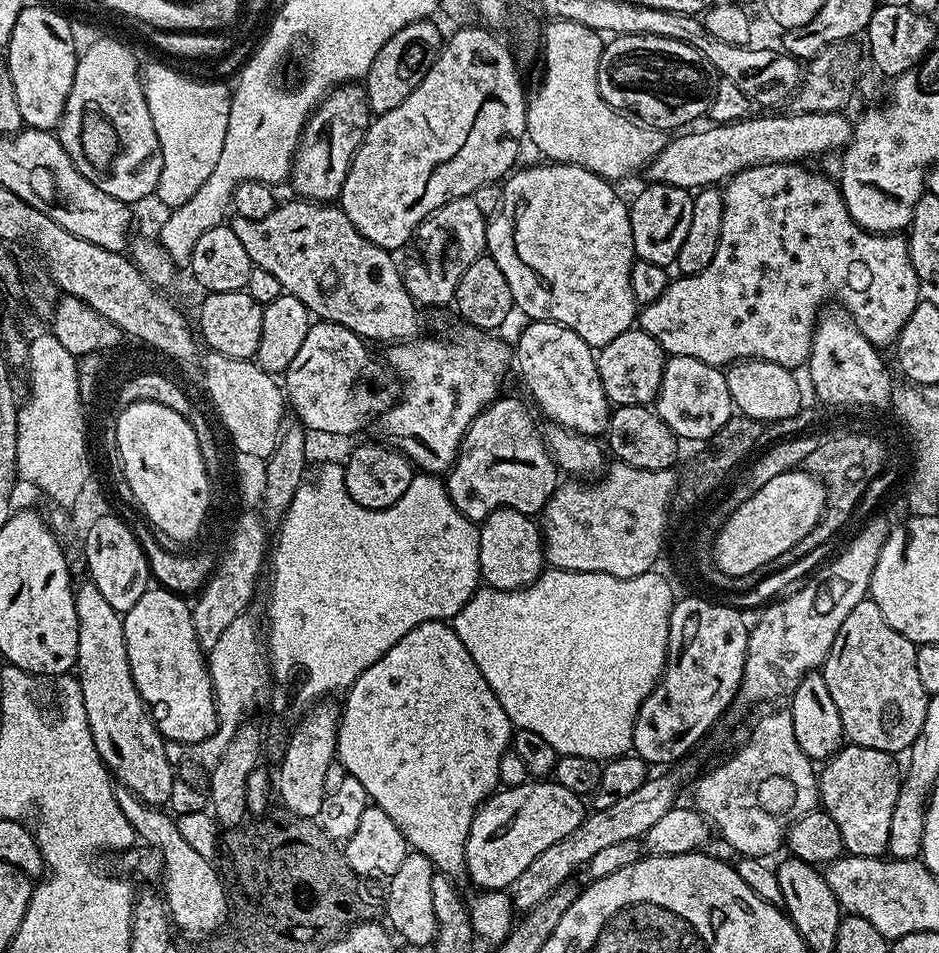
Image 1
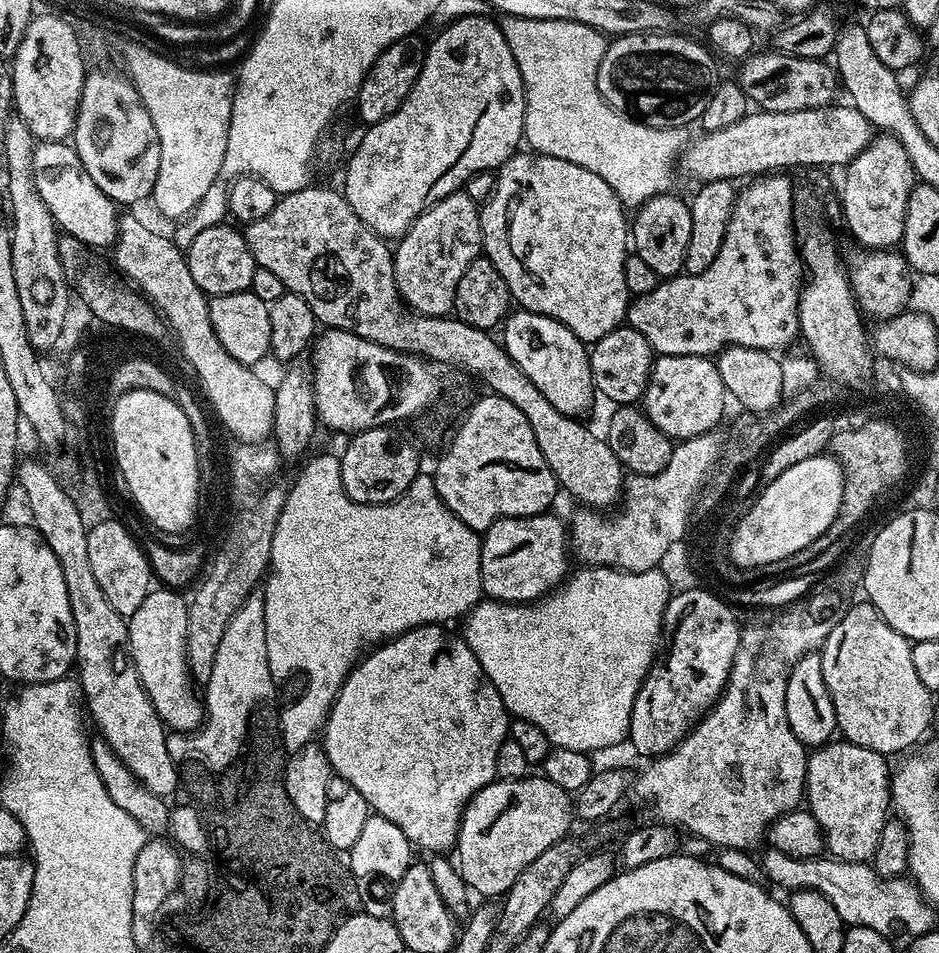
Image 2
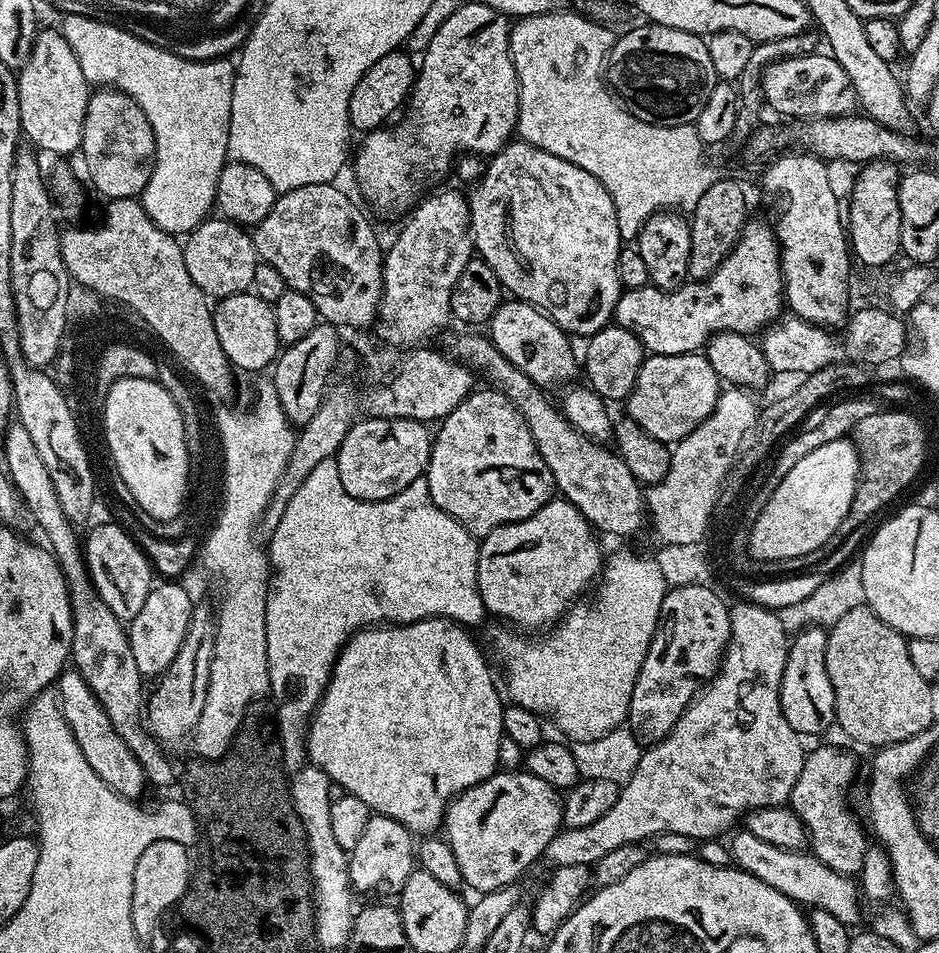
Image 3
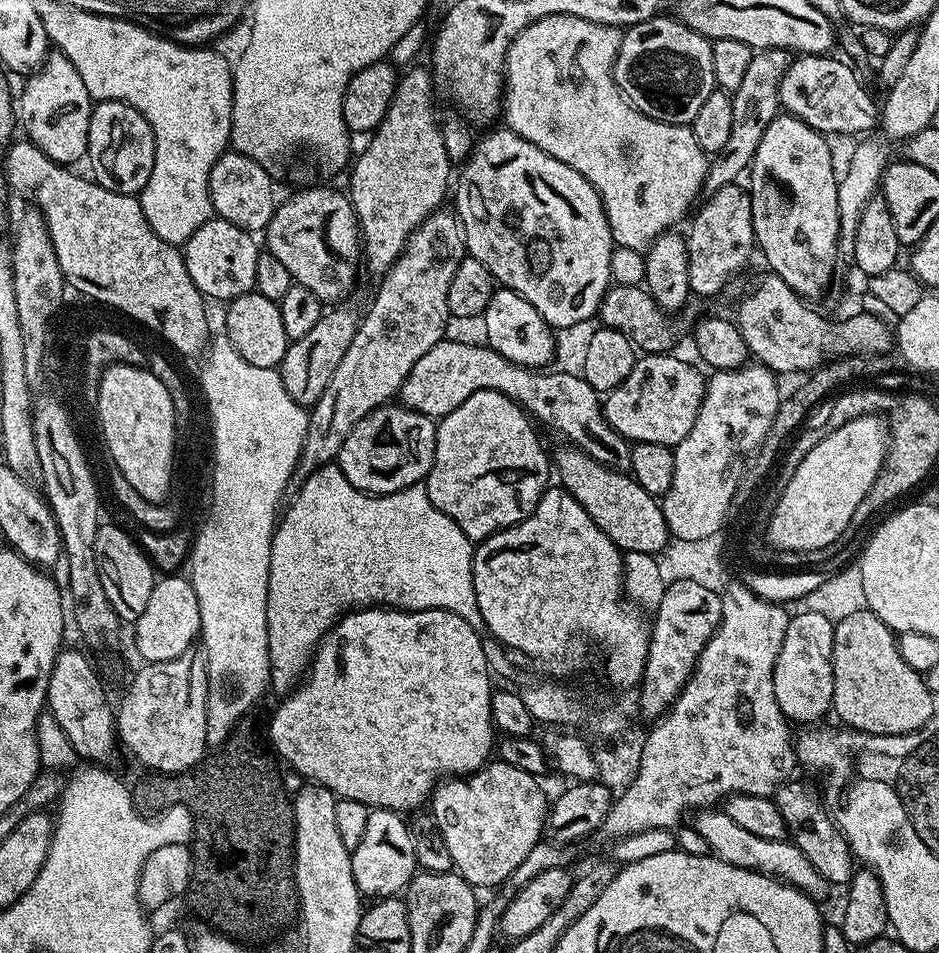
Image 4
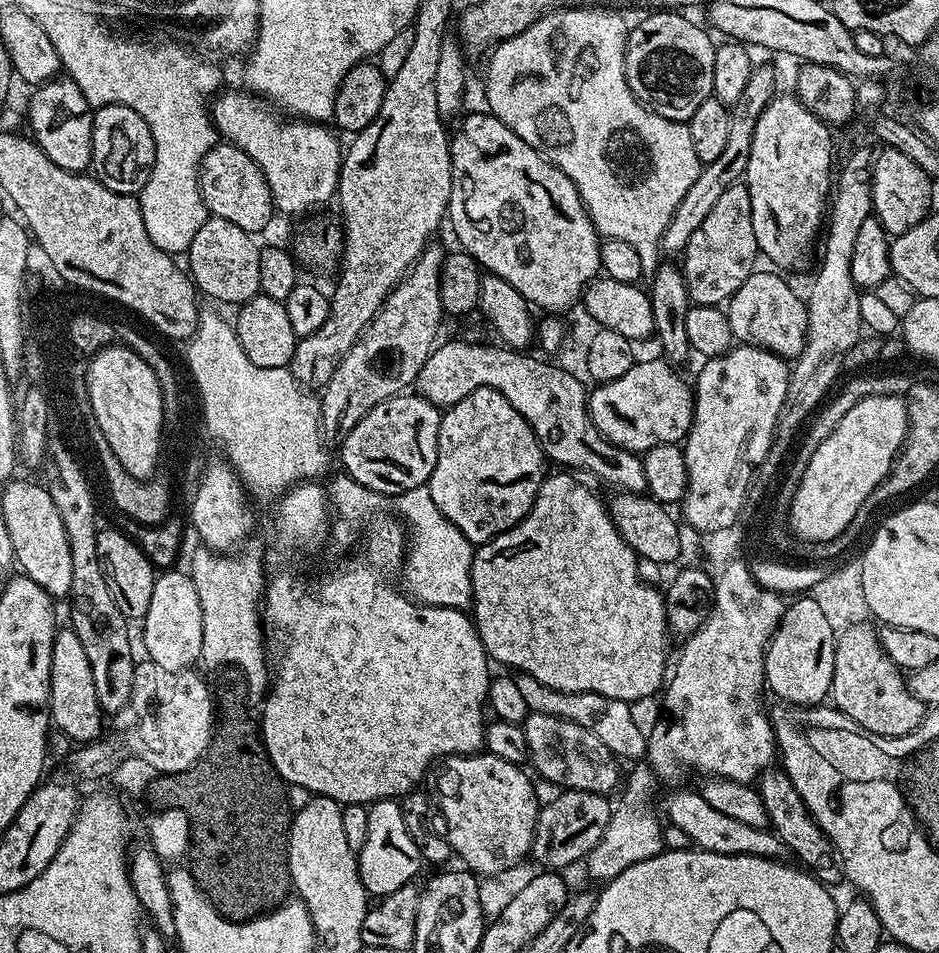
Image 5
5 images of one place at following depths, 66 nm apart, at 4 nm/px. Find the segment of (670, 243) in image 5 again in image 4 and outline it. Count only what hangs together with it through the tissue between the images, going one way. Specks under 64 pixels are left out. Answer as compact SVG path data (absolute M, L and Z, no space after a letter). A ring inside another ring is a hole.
M761 48L753 51L750 66L738 90L731 93L733 121L730 135L727 136L726 146L709 159L703 187L705 193L711 194L722 190L722 186L737 183L741 179L740 175L743 172L745 175L751 169L758 142L762 142L762 134L766 134L766 126L774 117L781 115L779 86L793 59L793 53L787 48Z

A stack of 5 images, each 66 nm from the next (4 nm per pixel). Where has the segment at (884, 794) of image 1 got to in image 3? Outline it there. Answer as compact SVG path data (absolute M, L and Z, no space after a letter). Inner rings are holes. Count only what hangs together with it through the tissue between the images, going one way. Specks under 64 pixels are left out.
M824 744L813 752L811 749L805 755L798 782L794 782L790 801L794 814L798 814L798 818L804 824L806 840L812 855L817 856L826 866L830 866L830 870L838 870L838 874L850 877L859 873L862 858L866 858L866 850L870 846L870 836L861 817L859 820L848 809L848 787L855 776L854 753L847 752L844 748L835 748L832 744Z

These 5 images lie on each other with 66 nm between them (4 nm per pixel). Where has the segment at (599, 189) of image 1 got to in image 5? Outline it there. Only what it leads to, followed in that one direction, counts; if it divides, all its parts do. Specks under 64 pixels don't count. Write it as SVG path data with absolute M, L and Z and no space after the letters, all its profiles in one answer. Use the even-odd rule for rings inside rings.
M484 110L470 113L461 122L460 129L451 133L450 143L452 146L452 189L450 190L447 219L450 224L452 220L452 232L456 235L457 242L460 243L457 245L472 255L485 273L510 282L510 286L514 286L514 290L518 290L524 295L524 299L528 301L529 305L536 307L537 304L538 307L545 308L545 313L548 314L564 314L567 308L572 308L575 304L577 307L581 303L584 289L597 279L598 273L601 271L600 245L602 237L597 232L594 222L588 217L588 211L574 182L570 182L570 178L566 174L562 174L562 170L558 170L538 150L534 150L526 142L522 142L522 138L518 138L518 134L514 134L514 130L510 130L510 126L506 126L497 116Z

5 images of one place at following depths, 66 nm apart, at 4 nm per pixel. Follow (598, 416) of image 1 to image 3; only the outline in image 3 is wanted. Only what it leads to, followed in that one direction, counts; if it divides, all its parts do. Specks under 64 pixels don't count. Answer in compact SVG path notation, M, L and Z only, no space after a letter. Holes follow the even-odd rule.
M508 298L505 299L504 303L500 305L500 309L496 311L491 318L490 321L490 329L492 328L492 332L490 331L490 339L492 341L493 346L498 349L498 351L503 354L510 363L512 363L514 366L518 366L518 370L522 370L522 374L526 374L531 378L531 380L534 381L535 384L541 385L541 386L549 386L548 384L564 384L567 385L569 382L567 380L572 380L576 376L578 376L578 356L576 353L576 356L574 353L572 353L572 344L573 341L570 339L569 333L565 332L563 328L560 328L557 326L552 319L548 317L548 315L545 312L541 312L539 308L535 308L532 304L528 304L524 300L518 300L515 298Z

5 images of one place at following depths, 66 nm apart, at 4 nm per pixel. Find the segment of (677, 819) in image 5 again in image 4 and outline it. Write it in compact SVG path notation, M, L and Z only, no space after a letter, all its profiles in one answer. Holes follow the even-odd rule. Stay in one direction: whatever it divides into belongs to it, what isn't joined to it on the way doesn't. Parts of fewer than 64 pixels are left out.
M713 807L697 811L695 816L694 827L698 834L706 840L711 855L718 857L722 862L772 876L775 880L794 885L813 898L820 898L824 888L826 889L822 874L818 874L818 870L809 862L806 854L802 854L802 850L798 850L798 846L792 843L791 839L758 838L758 834L749 834L742 826L737 826L730 819L730 814Z

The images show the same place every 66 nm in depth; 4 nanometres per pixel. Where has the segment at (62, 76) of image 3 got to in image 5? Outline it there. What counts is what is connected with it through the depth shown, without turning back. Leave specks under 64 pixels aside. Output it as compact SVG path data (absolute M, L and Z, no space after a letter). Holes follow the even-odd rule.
M53 78L35 89L28 104L28 124L36 145L58 166L67 172L89 171L92 163L92 114L82 90L67 78Z

